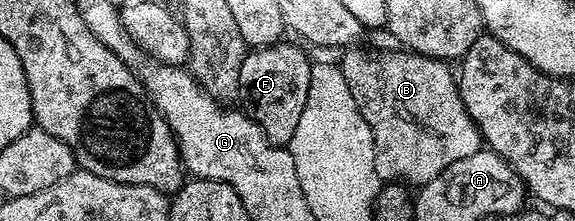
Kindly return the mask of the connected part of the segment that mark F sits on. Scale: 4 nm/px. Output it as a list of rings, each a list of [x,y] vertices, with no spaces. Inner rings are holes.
[[[281,40],[272,46],[249,49],[238,72],[239,105],[248,117],[255,120],[258,128],[266,132],[266,140],[275,146],[287,147],[291,143],[294,128],[298,128],[298,119],[302,116],[302,108],[306,108],[313,63],[308,62],[304,55],[305,47],[300,46],[291,46],[288,40]]]

